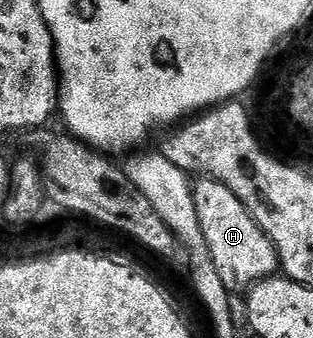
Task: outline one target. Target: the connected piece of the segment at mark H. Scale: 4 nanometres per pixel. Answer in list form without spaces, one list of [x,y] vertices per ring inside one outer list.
[[[209,177],[199,178],[193,184],[193,189],[196,217],[200,217],[204,241],[208,241],[208,249],[212,253],[216,273],[220,273],[220,281],[224,281],[230,292],[245,293],[260,281],[277,276],[280,268],[274,245],[256,225],[248,209],[240,205],[236,193]]]

